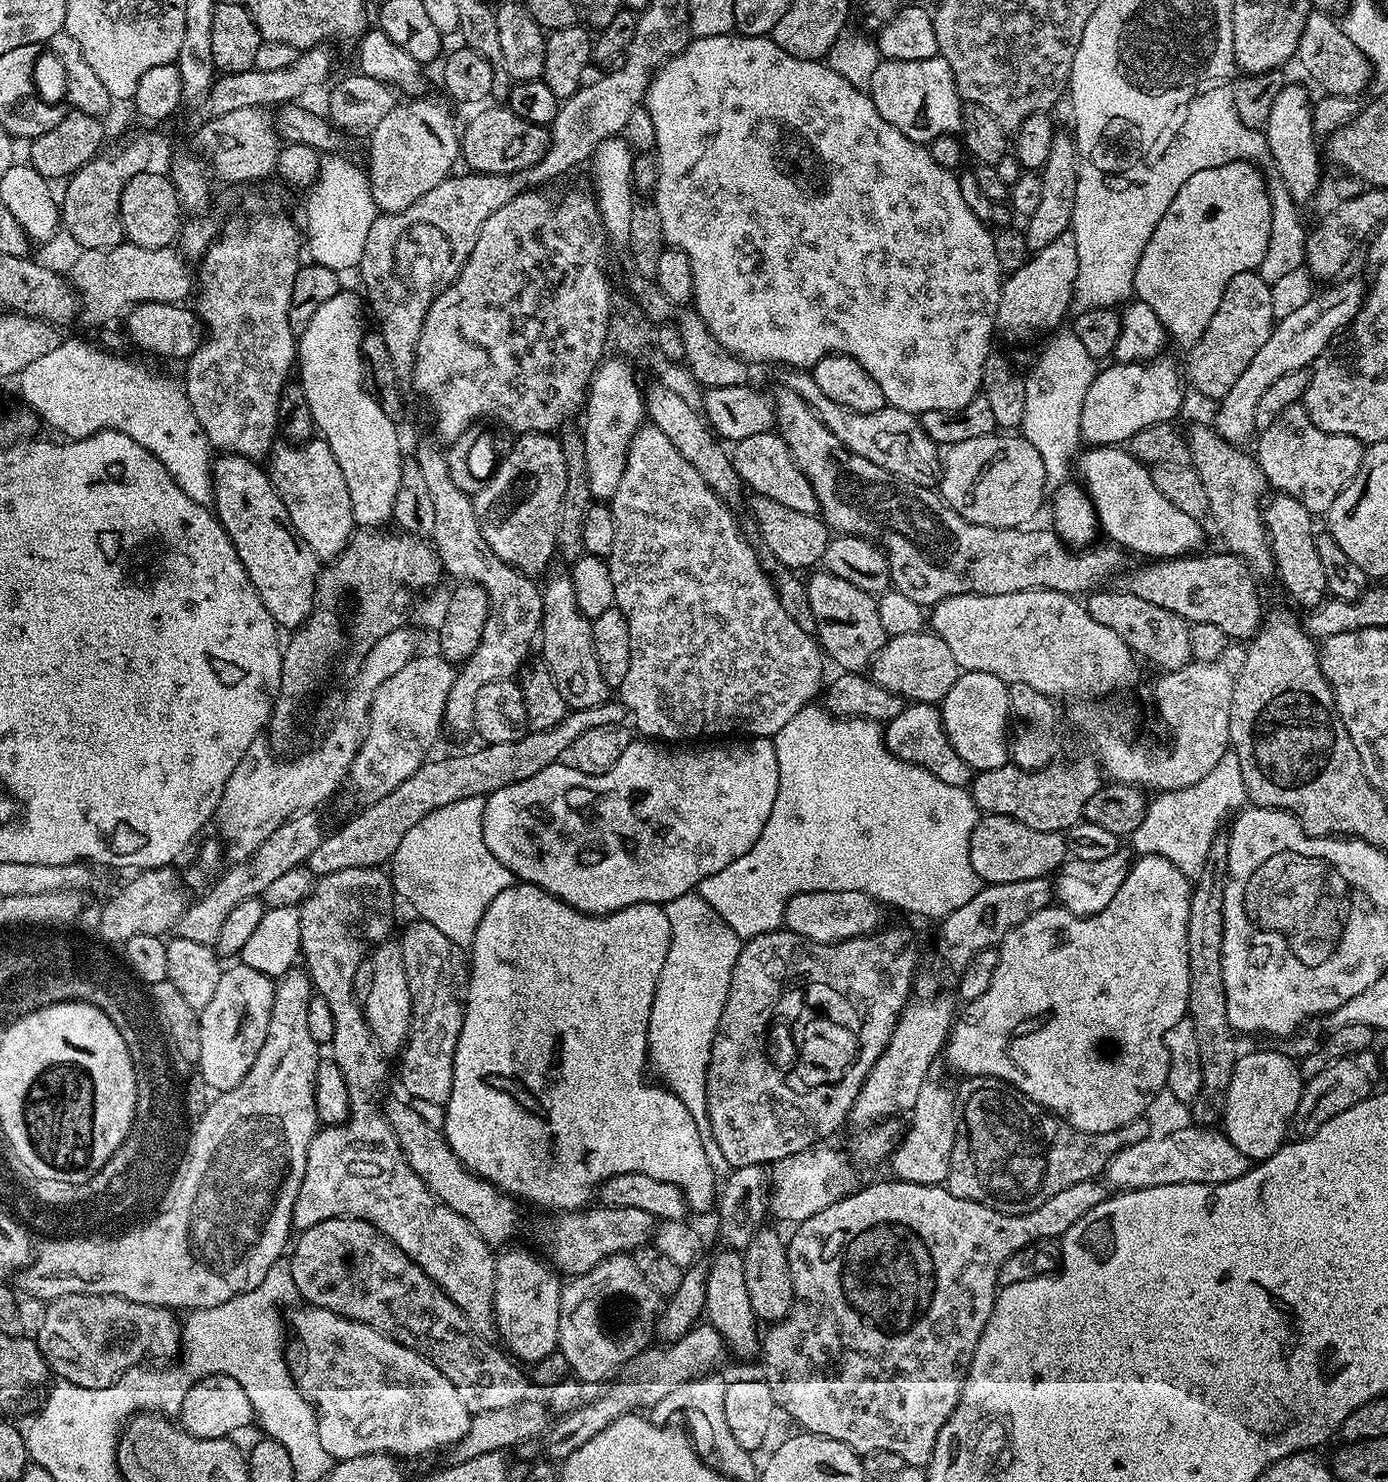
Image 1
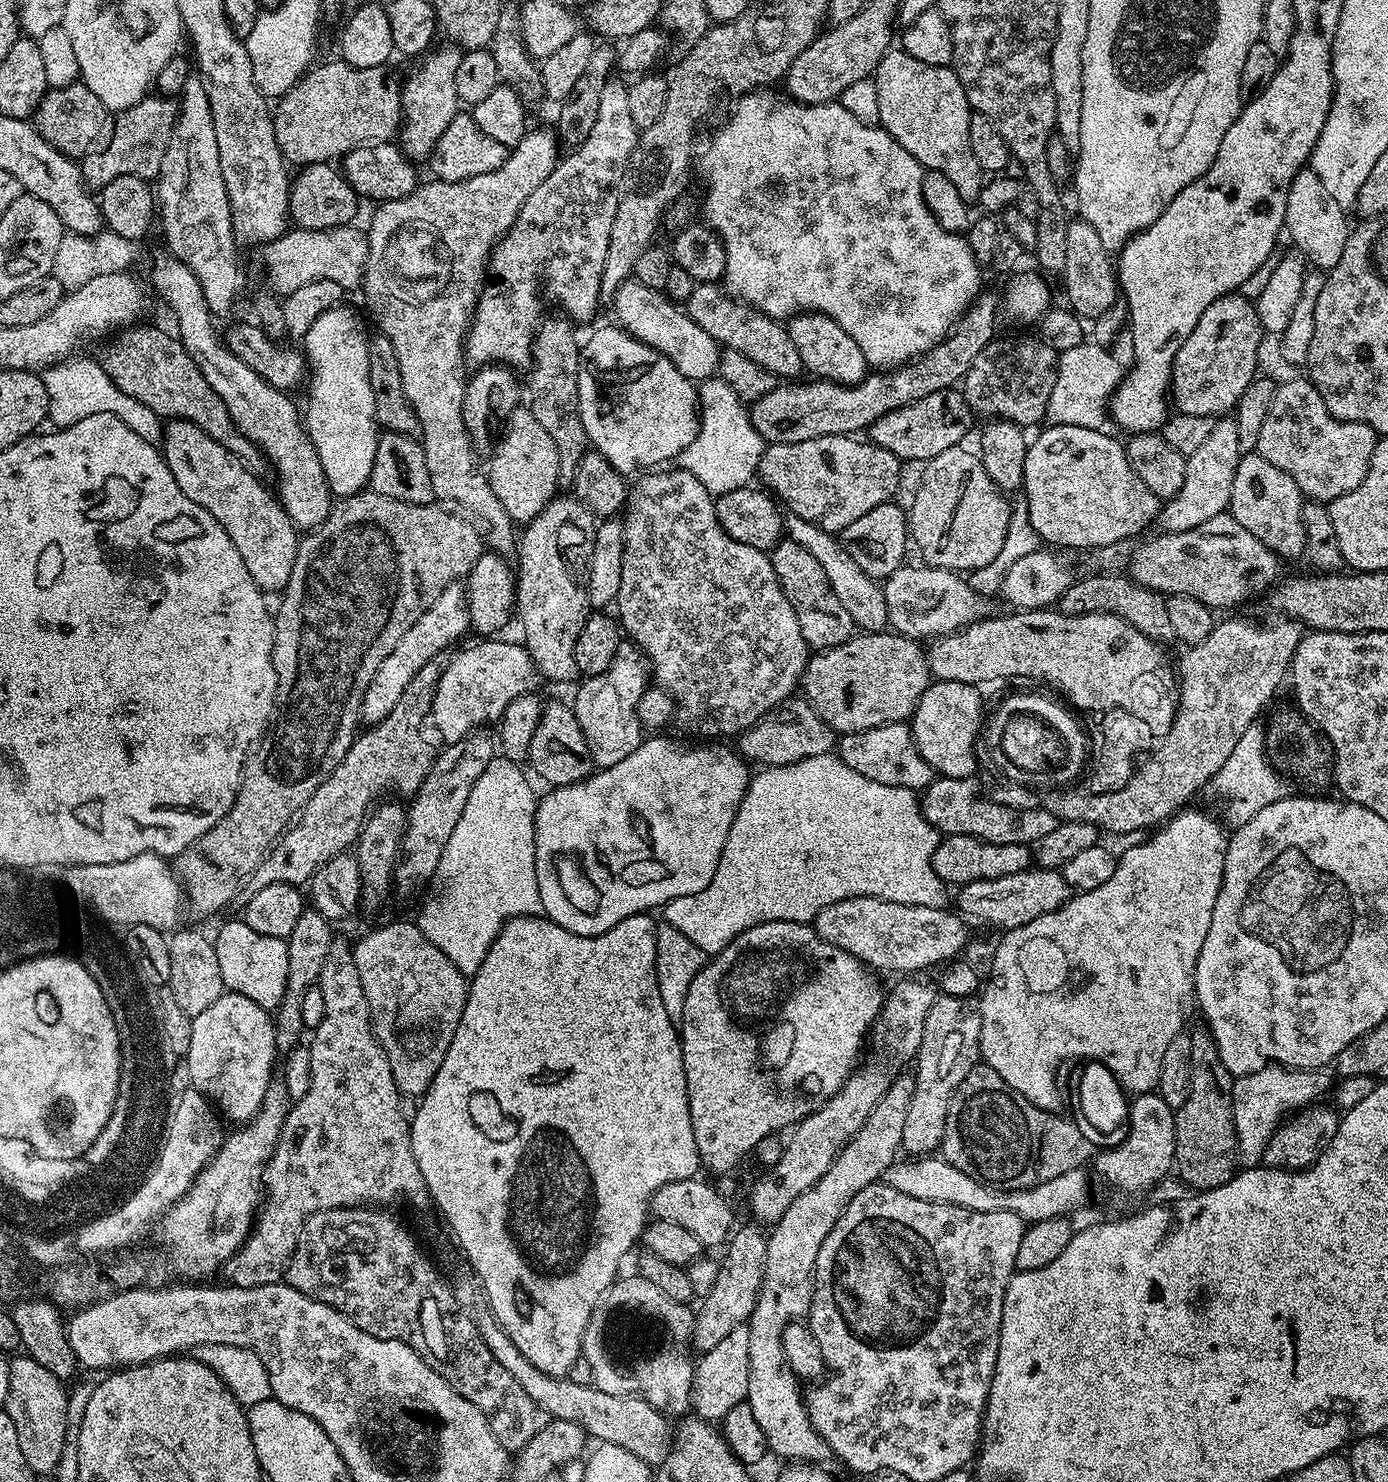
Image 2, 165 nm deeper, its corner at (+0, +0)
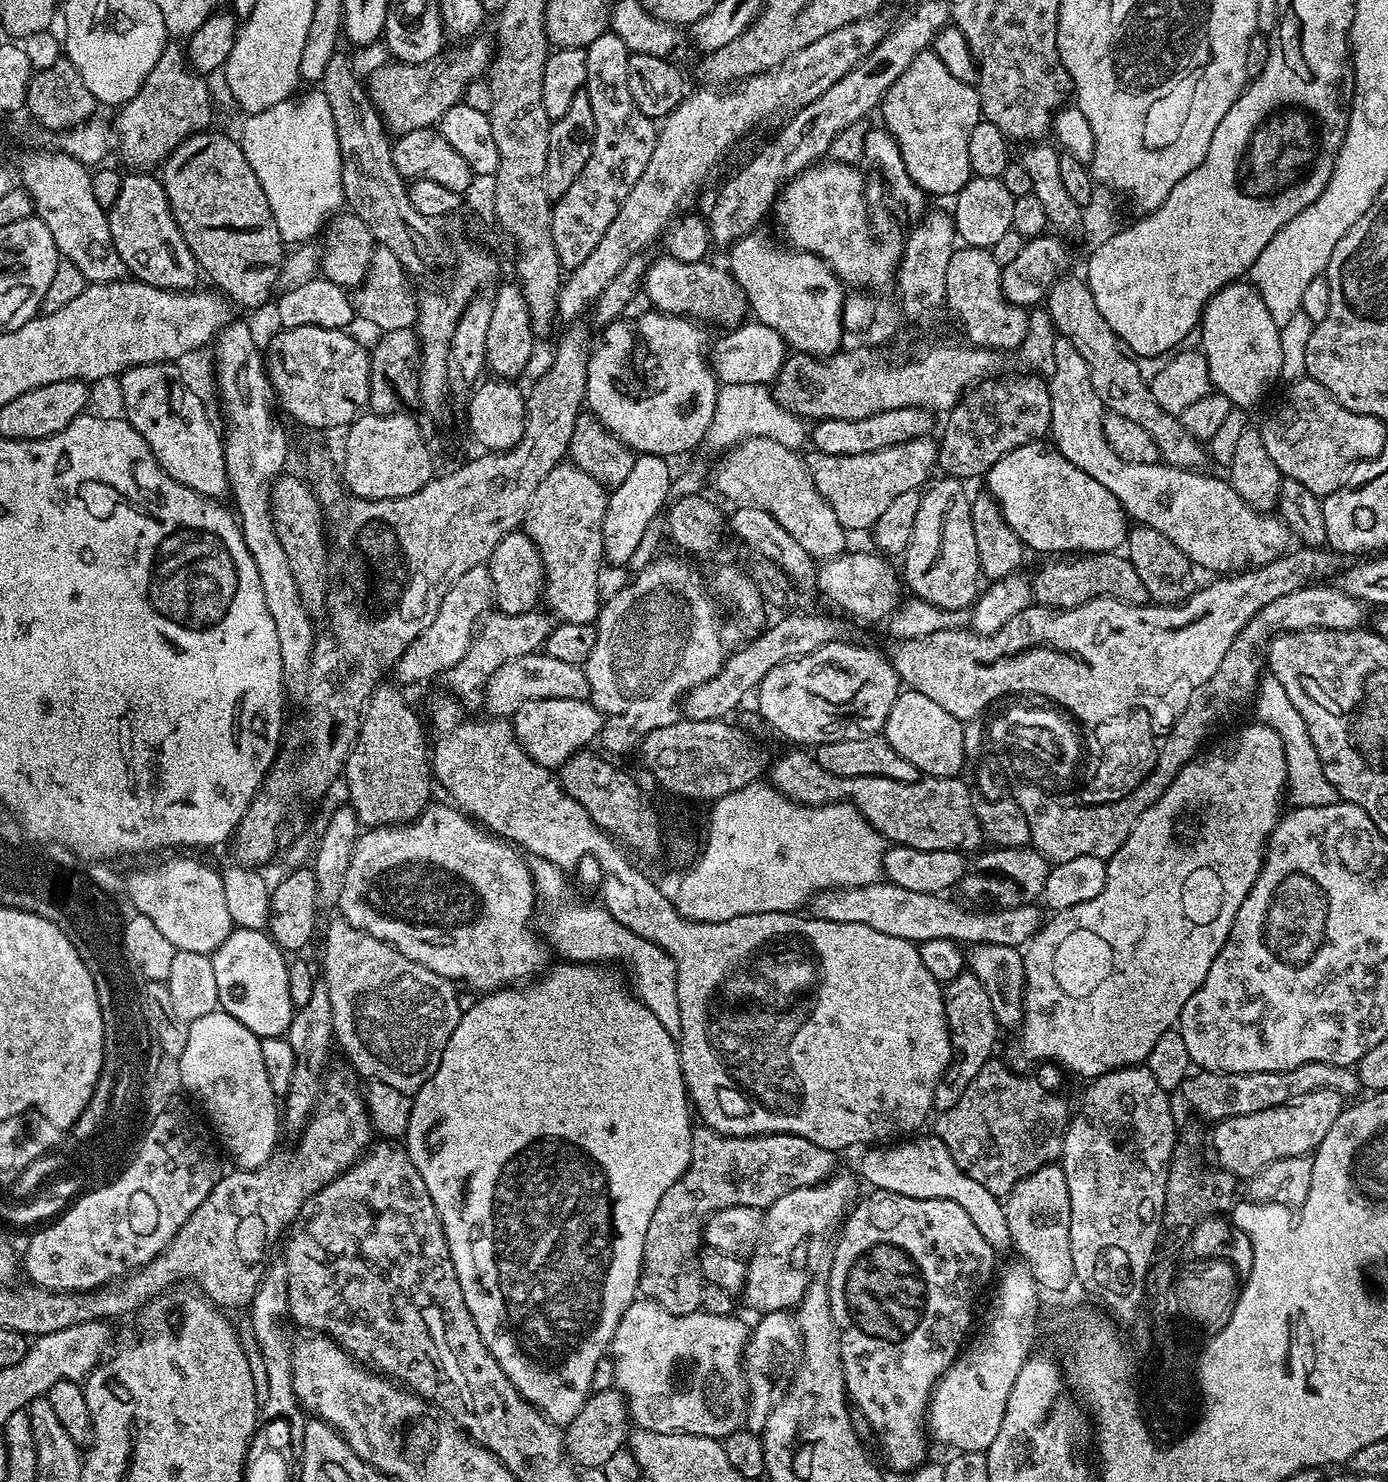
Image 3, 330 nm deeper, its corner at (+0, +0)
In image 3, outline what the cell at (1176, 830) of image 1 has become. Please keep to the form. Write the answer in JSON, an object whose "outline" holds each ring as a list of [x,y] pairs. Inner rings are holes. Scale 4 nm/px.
{"outline":[[[1265,673],[1260,677],[1260,684],[1257,688],[1254,701],[1255,716],[1257,721],[1274,729],[1280,738],[1283,739],[1283,750],[1286,754],[1288,768],[1288,783],[1286,790],[1289,801],[1292,800],[1293,807],[1308,808],[1310,806],[1328,806],[1339,801],[1337,790],[1326,778],[1322,770],[1321,759],[1314,749],[1314,742],[1310,739],[1309,730],[1306,729],[1305,719],[1294,707],[1294,702],[1287,697],[1282,682],[1274,678],[1271,673]]]}

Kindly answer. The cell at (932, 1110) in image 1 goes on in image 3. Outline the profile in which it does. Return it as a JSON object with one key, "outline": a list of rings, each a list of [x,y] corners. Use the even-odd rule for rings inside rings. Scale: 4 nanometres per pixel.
{"outline":[[[965,971],[958,978],[954,978],[944,989],[944,1013],[948,1023],[948,1033],[952,1035],[952,1061],[944,1072],[944,1077],[938,1082],[934,1090],[933,1109],[937,1113],[950,1110],[966,1094],[966,1086],[974,1082],[978,1070],[987,1060],[993,1059],[996,1048],[996,1032],[998,1025],[994,1006],[990,1006],[990,998],[986,990],[982,990],[982,982],[970,971]]]}

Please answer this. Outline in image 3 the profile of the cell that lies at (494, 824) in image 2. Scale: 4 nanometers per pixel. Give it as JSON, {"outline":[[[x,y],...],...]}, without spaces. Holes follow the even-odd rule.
{"outline":[[[539,858],[531,861],[532,881],[536,887],[536,899],[539,907],[547,913],[543,939],[556,952],[557,957],[576,964],[607,965],[608,960],[621,960],[628,967],[632,975],[631,987],[634,989],[635,999],[648,1007],[666,1026],[671,1036],[679,1037],[682,1030],[682,1014],[678,1014],[678,978],[676,977],[676,963],[672,955],[662,950],[653,940],[642,938],[634,934],[634,930],[626,930],[618,918],[611,916],[599,903],[583,904],[580,900],[570,900],[566,892],[565,869],[554,866],[554,862],[546,862]]]}

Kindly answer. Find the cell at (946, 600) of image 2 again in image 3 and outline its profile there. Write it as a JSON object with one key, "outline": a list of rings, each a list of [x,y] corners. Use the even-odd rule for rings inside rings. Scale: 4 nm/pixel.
{"outline":[[[851,550],[840,553],[833,559],[823,561],[816,575],[816,586],[830,601],[846,613],[866,622],[885,621],[896,611],[902,600],[902,582],[897,569],[895,572],[887,559],[874,554]]]}

